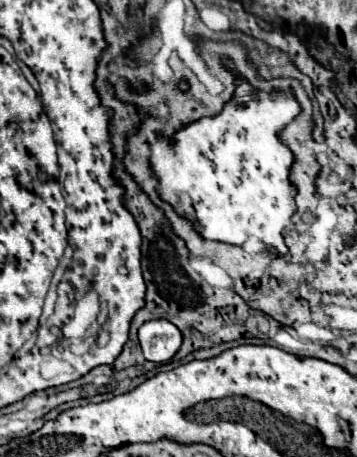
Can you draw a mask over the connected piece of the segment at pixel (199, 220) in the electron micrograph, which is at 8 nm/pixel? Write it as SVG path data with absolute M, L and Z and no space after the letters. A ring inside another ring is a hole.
M240 82L232 102L228 102L220 116L202 118L178 134L174 134L174 144L168 146L162 138L156 140L152 148L152 168L160 180L158 192L168 200L178 212L180 194L186 194L192 202L196 228L208 240L220 240L228 244L242 246L248 236L258 236L266 246L274 248L278 254L286 254L288 248L282 240L282 228L288 224L294 214L294 188L288 182L288 168L292 162L292 152L280 144L276 132L280 132L296 114L300 112L298 102L290 94L266 94L252 92L246 82Z

